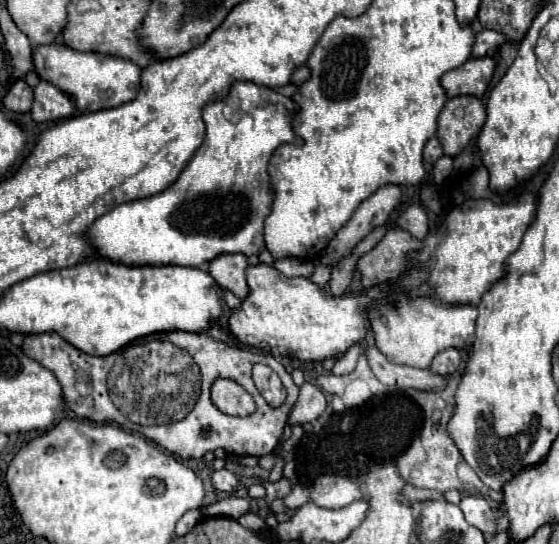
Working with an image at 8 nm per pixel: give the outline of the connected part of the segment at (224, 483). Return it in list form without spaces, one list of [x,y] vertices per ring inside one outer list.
[[[222,468],[222,470],[216,470],[216,472],[212,474],[212,484],[214,484],[214,488],[216,488],[218,492],[230,494],[230,492],[234,492],[234,488],[238,486],[238,478],[236,478],[236,474],[234,474],[232,470]]]

